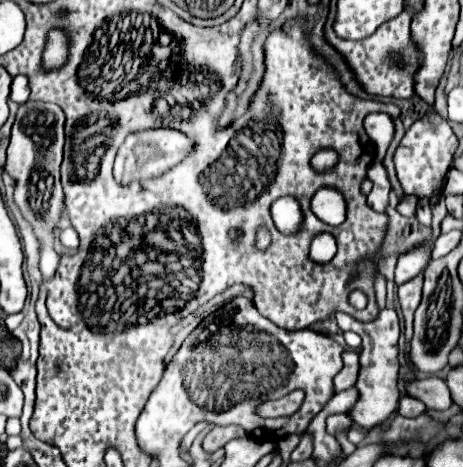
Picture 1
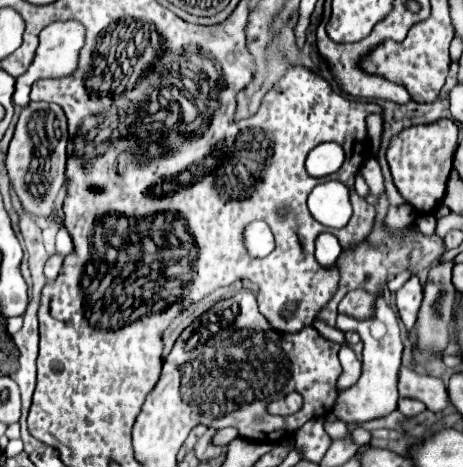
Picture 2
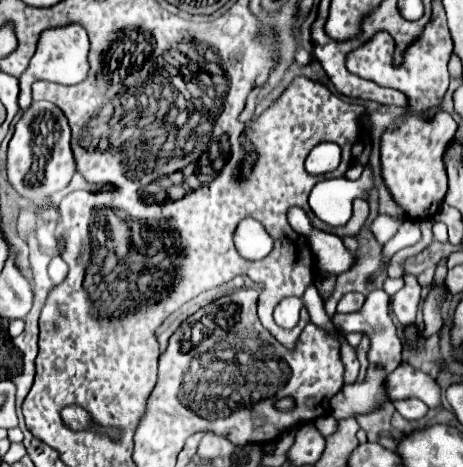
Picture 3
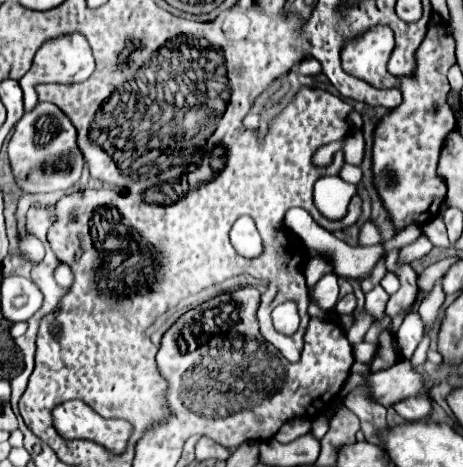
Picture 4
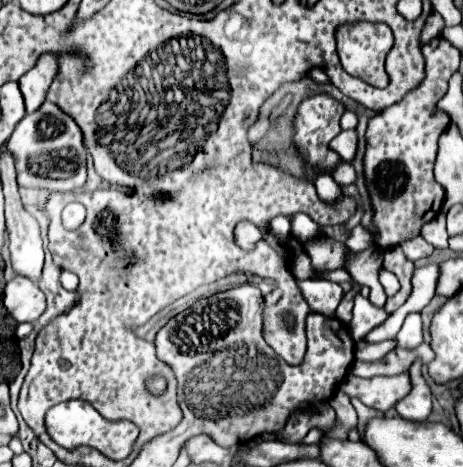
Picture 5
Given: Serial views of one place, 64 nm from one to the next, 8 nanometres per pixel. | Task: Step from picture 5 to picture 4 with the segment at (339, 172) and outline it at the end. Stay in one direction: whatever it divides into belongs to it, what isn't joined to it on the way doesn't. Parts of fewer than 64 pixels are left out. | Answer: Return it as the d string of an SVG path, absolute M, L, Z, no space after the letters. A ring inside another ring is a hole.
M344 164L340 174L338 174L344 182L350 182L350 184L358 184L360 178L362 178L362 170L358 166L352 166L352 164Z

